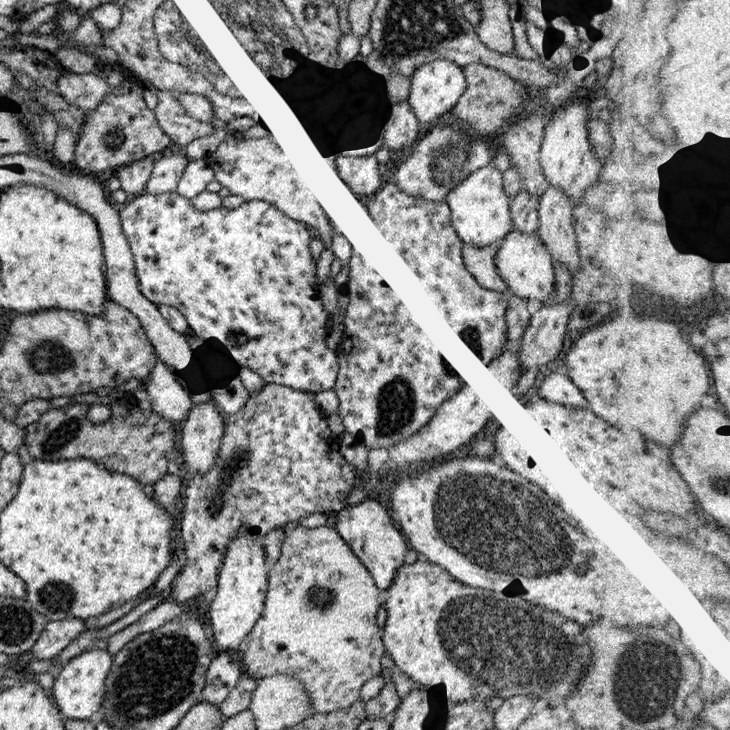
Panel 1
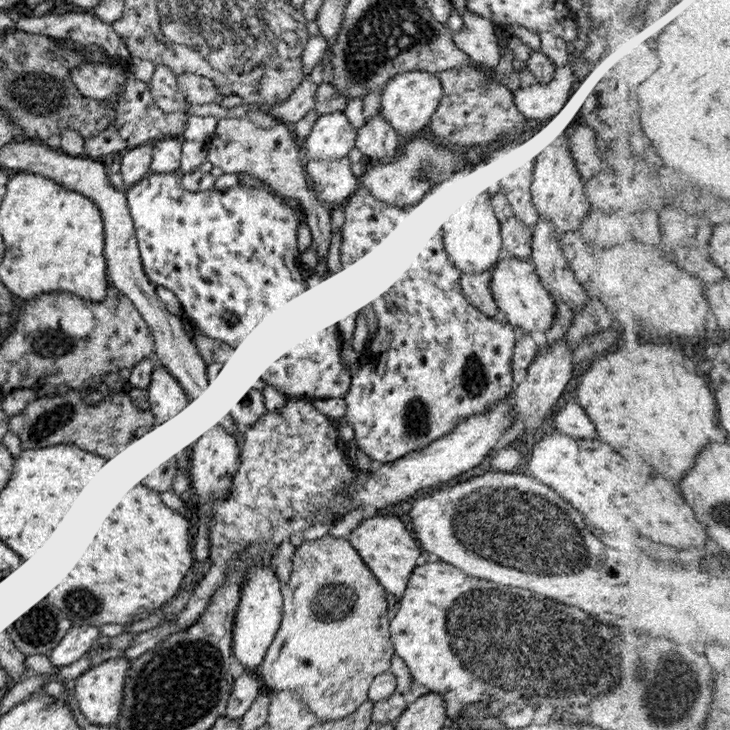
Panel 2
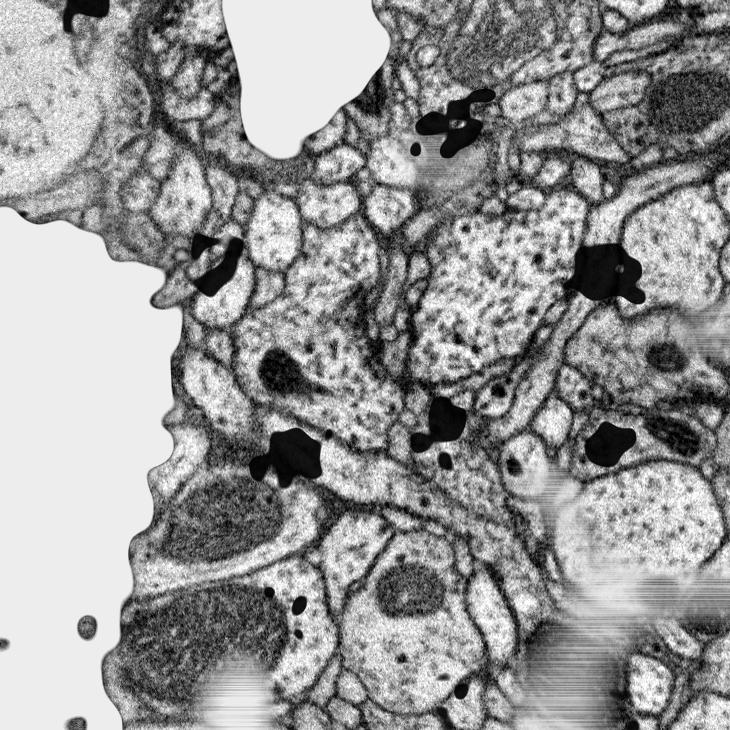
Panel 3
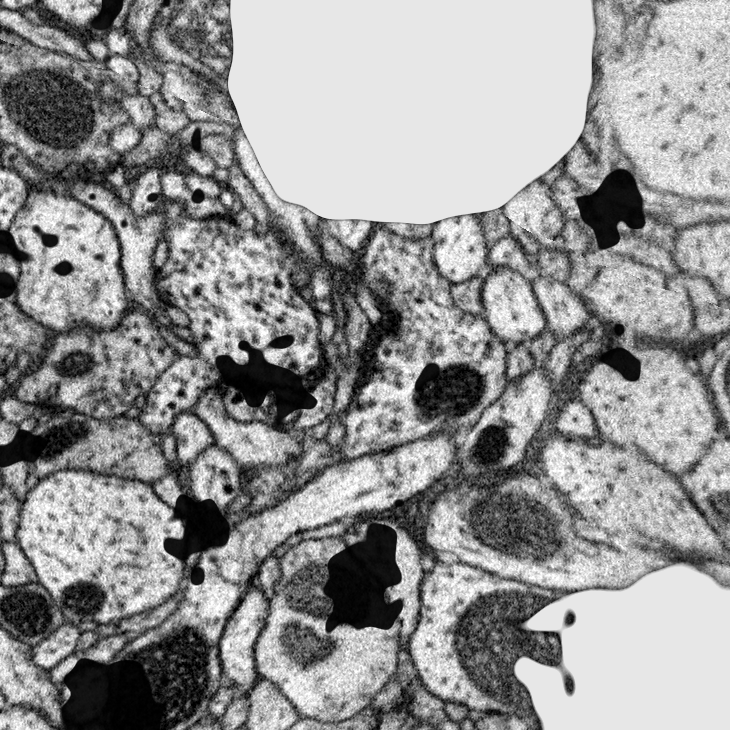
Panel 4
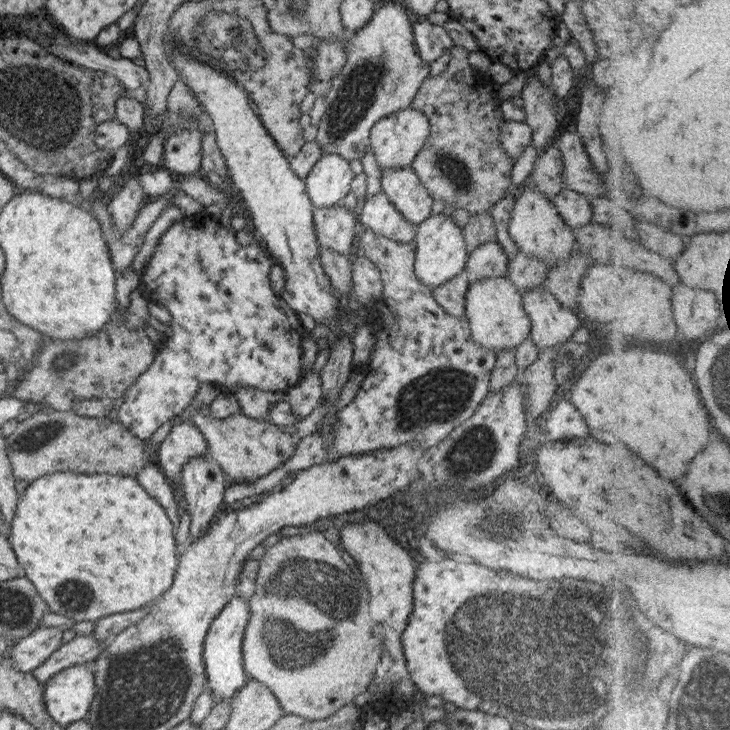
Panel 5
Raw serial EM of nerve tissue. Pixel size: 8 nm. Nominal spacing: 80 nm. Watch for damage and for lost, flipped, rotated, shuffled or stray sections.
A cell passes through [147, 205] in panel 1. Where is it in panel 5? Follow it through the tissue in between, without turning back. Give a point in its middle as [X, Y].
[228, 329]

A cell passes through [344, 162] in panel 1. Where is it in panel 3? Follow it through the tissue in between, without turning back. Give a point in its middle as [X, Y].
[387, 209]

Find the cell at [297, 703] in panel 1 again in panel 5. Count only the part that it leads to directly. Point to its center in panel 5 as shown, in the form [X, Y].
[255, 709]

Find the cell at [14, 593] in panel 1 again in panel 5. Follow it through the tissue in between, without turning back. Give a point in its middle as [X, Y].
[2, 566]

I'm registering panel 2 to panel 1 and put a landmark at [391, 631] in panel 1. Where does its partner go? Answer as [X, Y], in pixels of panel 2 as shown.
[401, 627]

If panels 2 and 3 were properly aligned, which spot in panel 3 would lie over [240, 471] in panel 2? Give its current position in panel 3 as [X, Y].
[499, 461]

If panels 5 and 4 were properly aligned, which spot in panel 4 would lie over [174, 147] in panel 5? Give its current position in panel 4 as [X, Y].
[185, 151]

